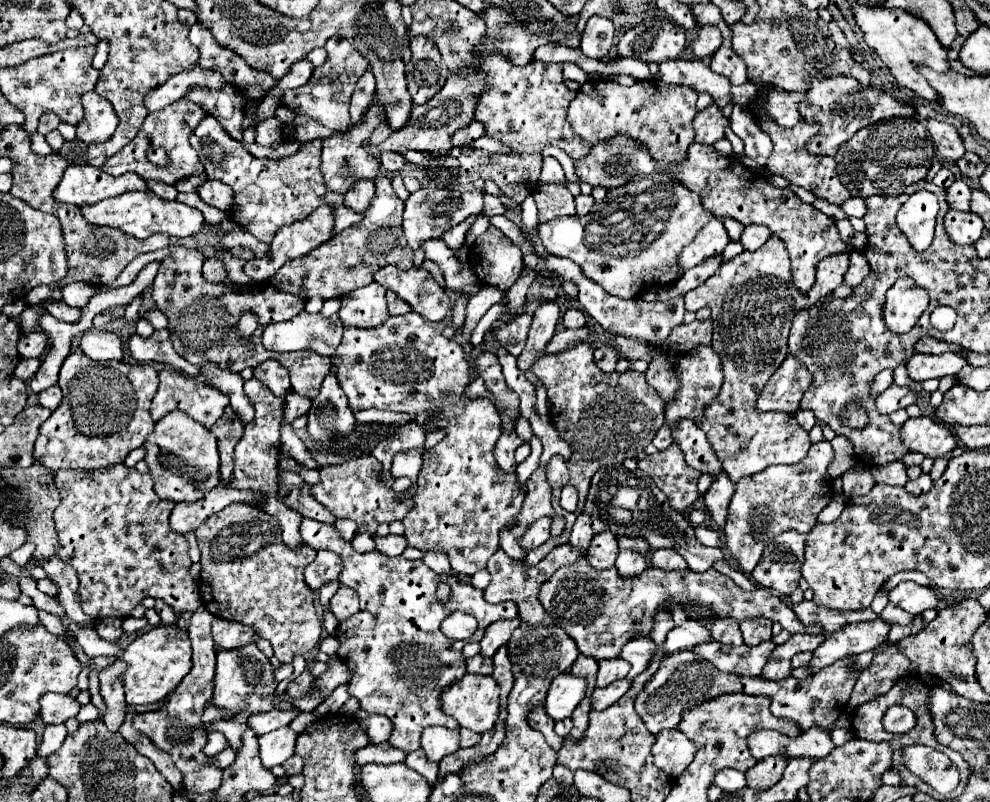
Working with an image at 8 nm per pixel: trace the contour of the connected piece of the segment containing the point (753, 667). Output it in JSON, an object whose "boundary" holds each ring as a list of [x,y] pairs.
{"boundary":[[[706,642],[694,646],[694,652],[710,660],[718,670],[738,676],[760,676],[770,652],[774,650],[774,642],[762,642],[758,646],[724,646],[720,642]]]}

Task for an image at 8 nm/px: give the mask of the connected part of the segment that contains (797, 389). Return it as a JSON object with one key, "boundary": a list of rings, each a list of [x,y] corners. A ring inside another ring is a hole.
{"boundary":[[[786,358],[760,390],[754,408],[758,412],[774,410],[794,414],[798,410],[800,396],[804,394],[804,388],[808,388],[810,382],[812,376],[808,376],[808,370],[802,368],[800,360]]]}

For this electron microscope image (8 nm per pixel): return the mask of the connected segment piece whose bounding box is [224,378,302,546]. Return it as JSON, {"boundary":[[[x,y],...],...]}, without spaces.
{"boundary":[[[252,378],[244,382],[244,392],[250,398],[256,416],[252,422],[248,422],[244,426],[244,434],[240,438],[240,442],[234,448],[234,472],[232,472],[232,480],[224,482],[224,486],[234,488],[234,490],[252,490],[264,496],[262,502],[258,502],[256,506],[262,508],[266,514],[276,516],[280,520],[282,526],[282,538],[284,544],[290,546],[300,546],[300,522],[302,516],[300,512],[294,512],[292,508],[288,508],[280,496],[278,496],[278,456],[280,456],[280,422],[282,422],[282,404],[284,398],[276,398],[272,396],[272,392],[268,392],[268,388],[264,388],[264,384],[260,384],[260,380]]]}

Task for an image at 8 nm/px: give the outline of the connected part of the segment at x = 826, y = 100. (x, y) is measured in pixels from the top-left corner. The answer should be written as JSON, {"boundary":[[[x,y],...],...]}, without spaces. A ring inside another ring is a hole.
{"boundary":[[[836,76],[836,78],[826,78],[818,80],[812,78],[810,90],[806,92],[808,98],[800,104],[800,114],[806,122],[816,122],[820,124],[820,132],[808,142],[808,152],[816,156],[834,156],[848,138],[854,136],[860,128],[874,124],[884,118],[894,118],[894,116],[912,116],[914,108],[908,104],[902,104],[894,100],[890,94],[878,90],[878,88],[864,88],[860,86],[858,80],[846,78],[846,76]]]}

